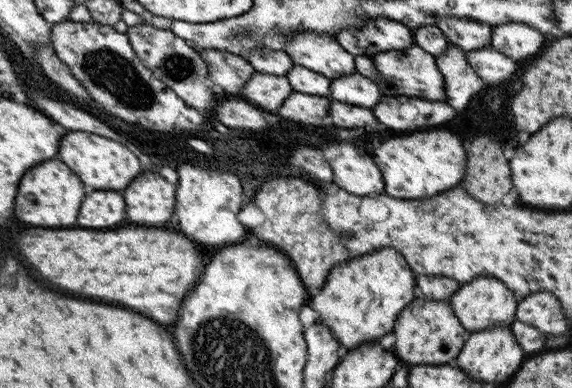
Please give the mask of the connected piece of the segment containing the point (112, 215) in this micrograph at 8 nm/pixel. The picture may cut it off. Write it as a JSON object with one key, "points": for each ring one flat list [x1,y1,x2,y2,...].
{"points":[[93,191,83,197,77,225,89,229,109,229,125,219,123,199,115,191]]}

